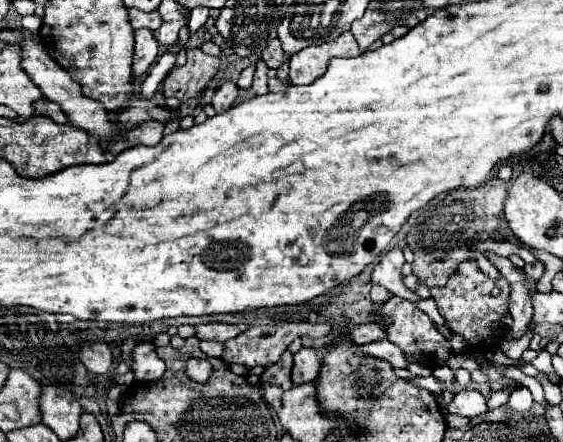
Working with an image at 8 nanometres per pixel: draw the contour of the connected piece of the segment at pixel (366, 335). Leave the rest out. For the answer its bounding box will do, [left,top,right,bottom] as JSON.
[347,323,385,345]

